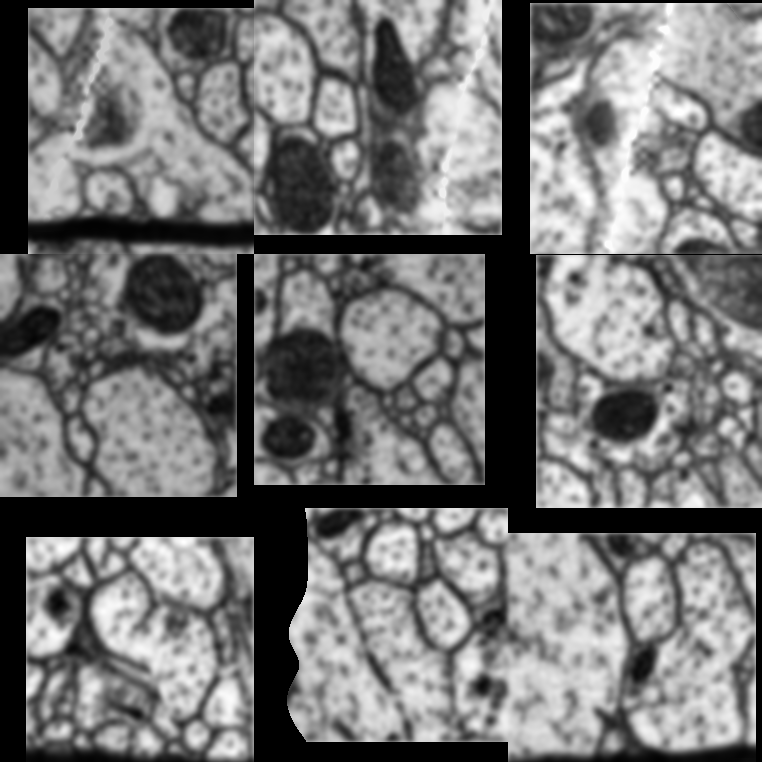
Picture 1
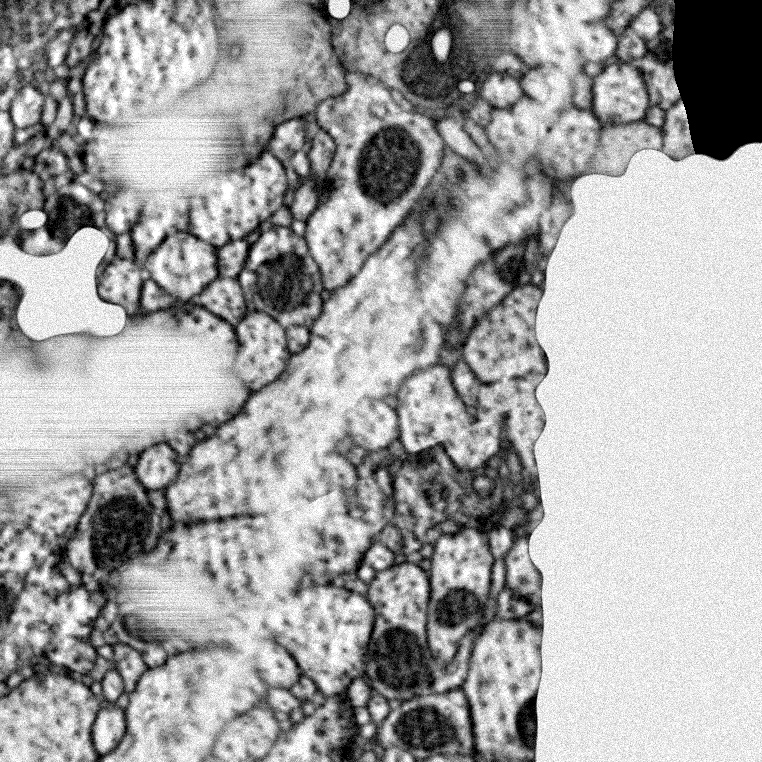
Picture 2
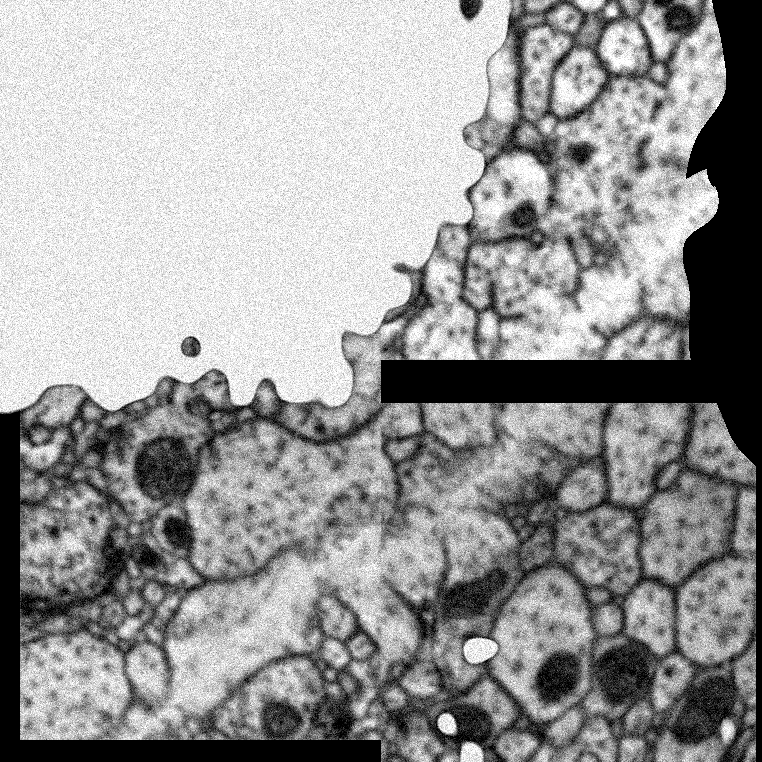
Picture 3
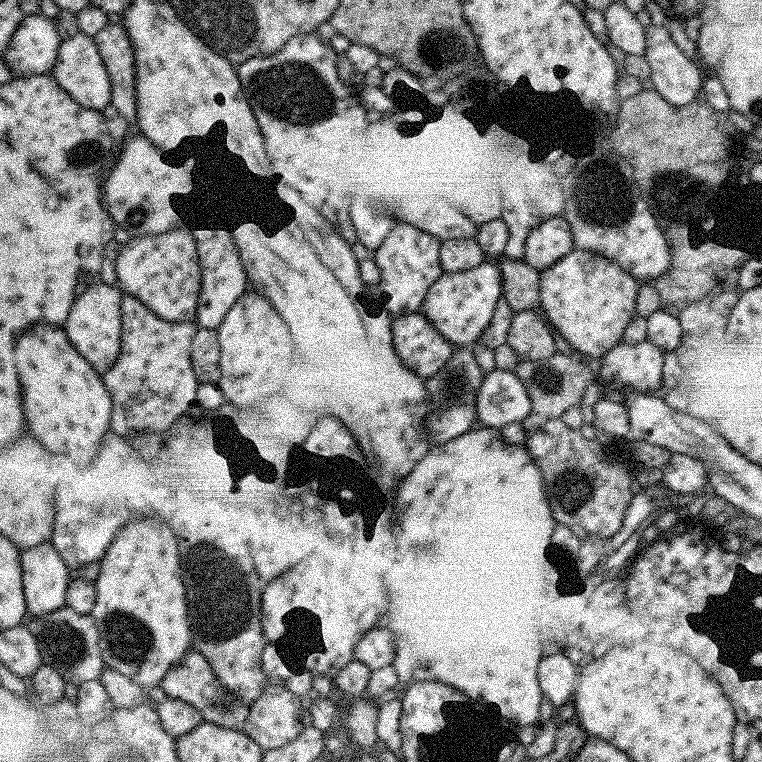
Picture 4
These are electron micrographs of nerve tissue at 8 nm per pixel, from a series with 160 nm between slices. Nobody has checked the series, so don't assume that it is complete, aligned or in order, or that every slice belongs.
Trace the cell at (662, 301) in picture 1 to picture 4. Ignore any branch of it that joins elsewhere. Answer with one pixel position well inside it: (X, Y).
(538, 44)

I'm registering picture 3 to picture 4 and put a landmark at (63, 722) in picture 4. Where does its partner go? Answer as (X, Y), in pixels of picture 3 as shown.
(639, 742)

